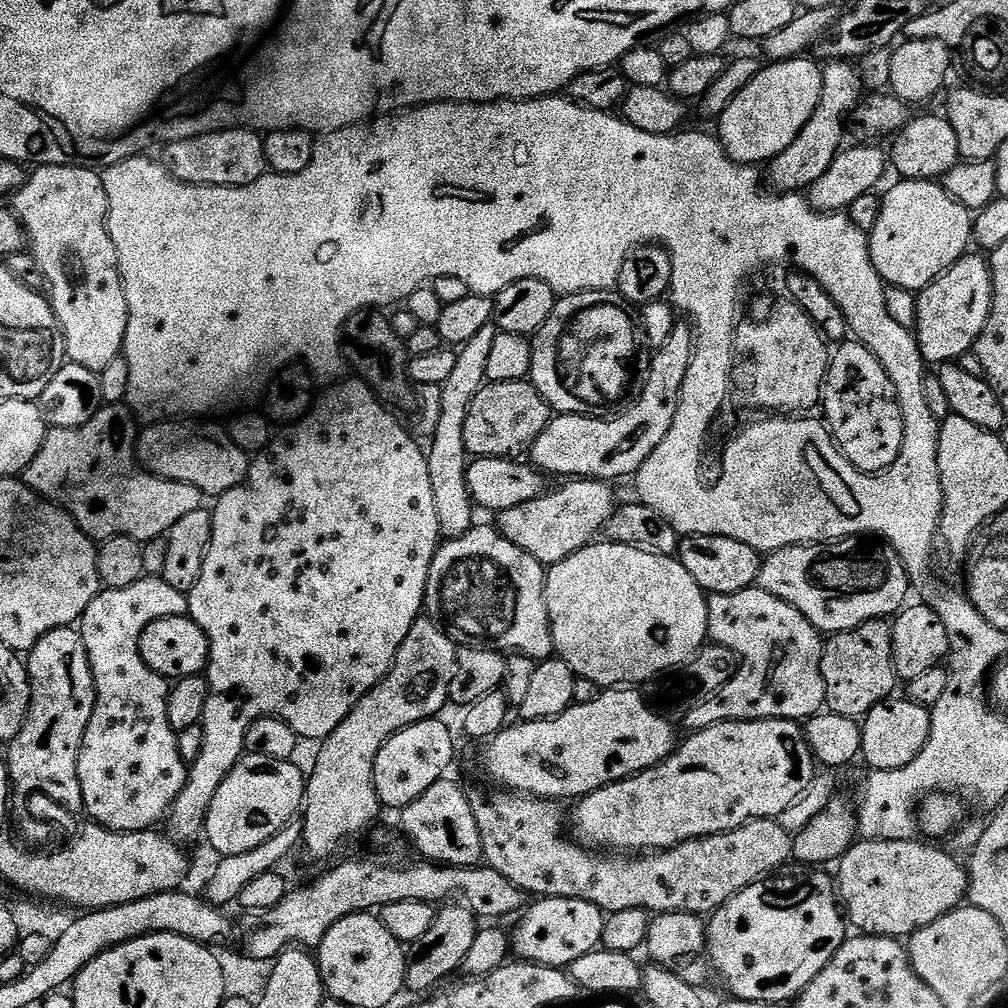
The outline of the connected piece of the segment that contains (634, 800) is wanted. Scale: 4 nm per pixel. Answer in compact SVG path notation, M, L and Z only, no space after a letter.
M727 720L721 724L715 724L704 728L700 732L693 732L687 737L689 740L679 745L672 755L667 756L658 766L647 768L645 772L639 772L637 776L631 776L625 780L614 782L610 786L602 786L594 790L589 796L581 796L575 805L576 813L570 816L570 832L583 847L589 850L611 850L616 854L651 854L663 852L666 848L673 848L687 840L697 840L703 836L713 836L723 832L733 832L735 828L741 828L749 820L766 820L779 818L782 810L796 801L806 788L818 775L818 763L810 750L804 729L795 720Z

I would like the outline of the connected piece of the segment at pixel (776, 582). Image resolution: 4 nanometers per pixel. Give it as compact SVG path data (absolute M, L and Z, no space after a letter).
M860 538L835 546L795 544L769 552L760 565L758 586L794 606L822 634L835 634L871 620L895 617L905 607L910 581L893 548L872 538Z

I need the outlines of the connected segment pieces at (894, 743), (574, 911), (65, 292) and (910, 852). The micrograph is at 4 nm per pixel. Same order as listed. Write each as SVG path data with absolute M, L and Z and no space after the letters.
M889 698L883 704L875 704L860 725L862 760L869 764L869 769L877 772L898 770L914 762L922 746L926 746L926 738L930 738L931 721L929 709L903 698Z
M545 896L537 899L533 904L536 905L532 909L529 907L519 917L519 920L521 919L520 925L517 926L516 933L513 931L510 936L511 951L515 955L517 952L520 955L517 957L521 961L531 962L533 964L545 964L551 968L567 969L578 958L582 958L582 954L590 954L601 947L606 913L598 906L594 906L585 900L558 898L557 896Z
M45 164L33 172L36 173L33 176L31 173L15 189L10 208L24 228L31 256L45 274L46 299L52 305L64 335L67 359L78 366L86 366L86 370L104 374L115 360L121 359L128 321L118 254L108 233L108 199L104 189L104 177L95 167L76 164Z
M897 838L894 840L861 840L857 839L852 847L840 857L838 867L840 873L835 873L834 880L838 885L838 899L842 905L843 911L846 913L846 920L849 925L852 924L857 933L865 936L890 936L893 938L907 938L912 933L917 932L922 926L930 926L930 922L938 922L938 918L942 918L947 912L953 912L965 903L968 895L968 874L963 863L960 864L948 852L943 852L940 848L935 848L935 843L924 842L928 844L919 844L916 840L903 840Z

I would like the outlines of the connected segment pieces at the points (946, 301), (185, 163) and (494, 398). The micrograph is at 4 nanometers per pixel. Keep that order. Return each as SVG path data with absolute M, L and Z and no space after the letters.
M966 254L933 284L921 288L918 302L918 322L914 335L929 365L939 366L959 361L973 351L990 318L992 309L992 269L989 261Z
M227 128L224 132L208 132L189 140L179 140L163 149L162 163L174 179L187 184L213 184L216 188L237 188L252 184L266 174L268 163L264 157L264 141L259 131L251 128Z
M515 380L514 382L485 383L484 388L474 398L470 406L470 414L466 414L466 450L469 457L502 456L505 458L520 458L531 449L538 434L548 424L550 409L548 403L538 394L536 387L528 380Z

